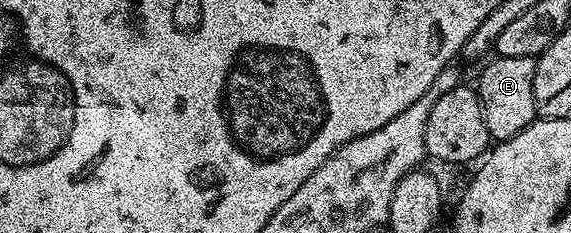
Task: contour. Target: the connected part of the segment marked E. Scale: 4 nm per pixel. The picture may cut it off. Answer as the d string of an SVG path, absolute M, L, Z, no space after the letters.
M507 56L506 58L494 57L493 62L486 61L485 67L481 70L481 79L475 82L477 95L481 97L481 107L483 108L483 120L487 120L487 132L494 143L507 140L523 128L527 128L538 117L535 108L535 72L537 71L537 59L527 56Z

